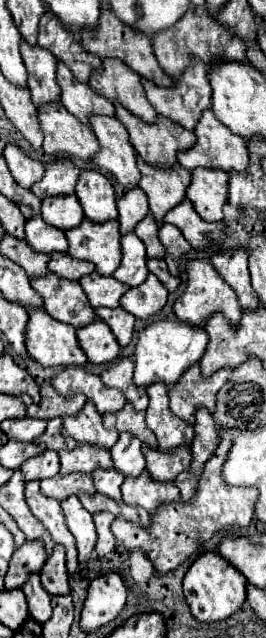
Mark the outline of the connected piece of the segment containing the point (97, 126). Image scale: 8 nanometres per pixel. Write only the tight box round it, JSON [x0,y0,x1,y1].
[92,118,138,188]

